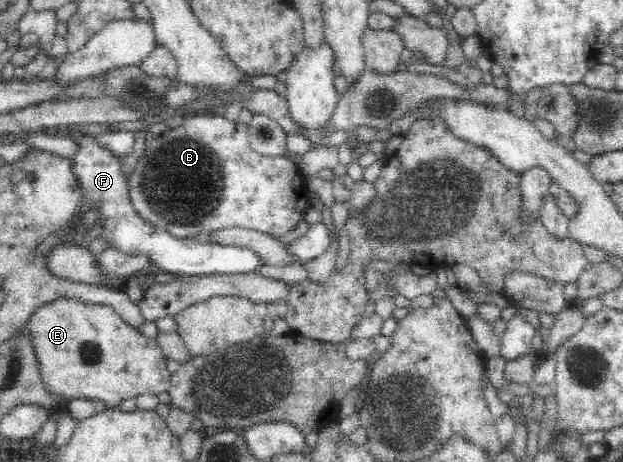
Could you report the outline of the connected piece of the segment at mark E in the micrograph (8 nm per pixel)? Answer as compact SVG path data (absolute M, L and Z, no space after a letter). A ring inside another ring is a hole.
M57 297L41 305L25 325L24 337L31 343L39 378L45 392L56 399L70 402L72 399L87 399L101 403L106 410L120 409L121 403L138 395L158 396L168 393L172 373L167 370L165 354L157 341L128 327L109 305L92 305L79 298Z

